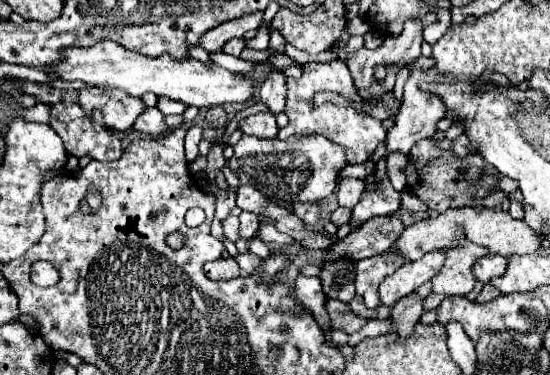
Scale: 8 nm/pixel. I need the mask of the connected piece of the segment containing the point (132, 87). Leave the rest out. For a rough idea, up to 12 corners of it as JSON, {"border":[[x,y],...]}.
{"border":[[114,41],[64,49],[56,79],[152,91],[194,107],[244,103],[254,79]]}

